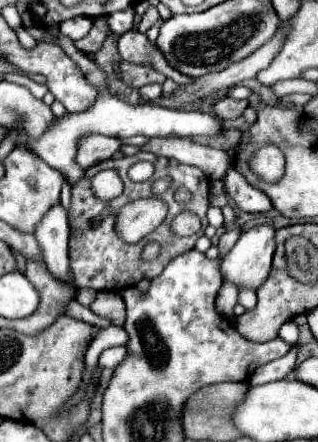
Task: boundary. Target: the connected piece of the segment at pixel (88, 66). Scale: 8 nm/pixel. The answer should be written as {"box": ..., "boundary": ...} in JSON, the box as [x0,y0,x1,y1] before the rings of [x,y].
{"box":[18,32,222,186],"boundary":[[[57,32],[56,38],[60,47],[82,70],[84,74],[88,74],[90,82],[98,82],[98,102],[80,114],[66,114],[64,118],[56,118],[56,122],[52,124],[52,128],[40,138],[40,140],[30,140],[26,136],[26,132],[22,128],[20,130],[20,140],[18,144],[26,146],[28,150],[32,150],[34,154],[38,154],[46,164],[50,164],[52,168],[56,168],[70,186],[78,184],[78,180],[82,180],[84,168],[80,164],[76,164],[76,146],[78,146],[78,138],[84,134],[106,134],[106,136],[116,136],[116,138],[124,138],[124,136],[212,136],[218,134],[222,130],[222,124],[212,118],[206,112],[198,112],[198,110],[174,110],[174,108],[164,108],[164,106],[154,106],[154,104],[138,104],[138,106],[130,106],[126,102],[122,102],[116,96],[110,96],[110,92],[104,88],[104,72],[90,60],[86,58],[86,54],[79,51],[73,41]]]}

